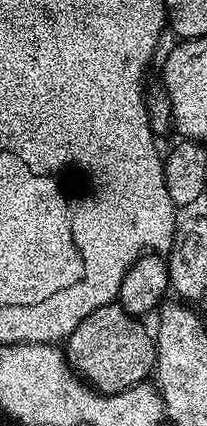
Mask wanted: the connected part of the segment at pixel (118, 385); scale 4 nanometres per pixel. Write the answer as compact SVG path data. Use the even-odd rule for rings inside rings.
M119 303L90 311L66 338L69 365L97 393L121 393L147 382L156 368L156 342L139 317L132 316Z

